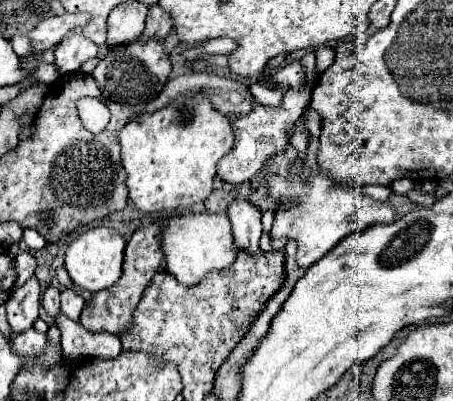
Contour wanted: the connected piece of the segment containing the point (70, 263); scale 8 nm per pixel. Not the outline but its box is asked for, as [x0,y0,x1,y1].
[66,226,126,292]

